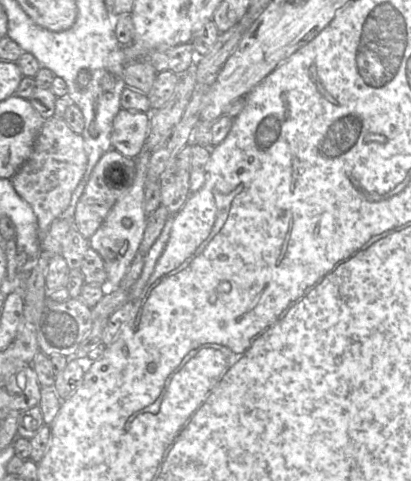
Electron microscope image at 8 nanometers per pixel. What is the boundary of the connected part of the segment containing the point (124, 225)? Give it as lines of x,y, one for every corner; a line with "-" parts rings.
144,147
143,150
134,158
136,176
132,186
128,192
115,203
102,225
89,239
90,247
99,253
104,260
108,277
108,288
116,287
120,284
136,254
140,252
140,244
147,223
144,199
150,157
151,151

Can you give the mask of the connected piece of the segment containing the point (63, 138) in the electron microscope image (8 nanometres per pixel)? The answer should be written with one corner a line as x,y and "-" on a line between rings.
53,116
44,120
30,157
11,178
15,191
32,207
37,217
39,241
45,237
51,223
69,206
72,194
86,171
87,161
85,143
81,134
75,133
63,118

